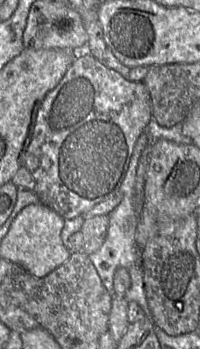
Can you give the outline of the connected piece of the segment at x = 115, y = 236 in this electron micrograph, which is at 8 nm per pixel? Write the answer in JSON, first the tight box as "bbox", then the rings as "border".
{"bbox":[88,129,150,295],"border":[[[145,129],[145,131],[141,133],[136,141],[131,160],[129,162],[128,170],[119,189],[122,194],[122,200],[108,214],[109,223],[106,239],[97,251],[88,255],[102,281],[102,284],[111,295],[114,295],[113,279],[115,270],[119,267],[128,269],[134,263],[139,263],[140,261],[142,249],[140,249],[136,244],[138,214],[134,208],[134,185],[139,158],[148,143],[150,143],[150,137],[147,129]]]}

